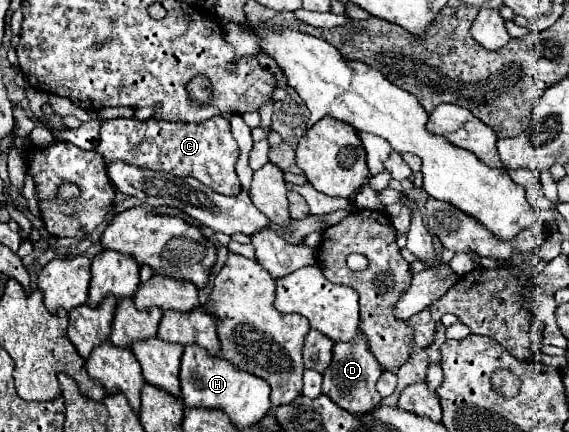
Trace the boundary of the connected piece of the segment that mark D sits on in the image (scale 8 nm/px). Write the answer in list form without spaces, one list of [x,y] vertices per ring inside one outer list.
[[[360,334],[352,342],[338,342],[338,344],[334,344],[332,364],[324,372],[324,380],[322,380],[322,394],[328,396],[334,404],[338,404],[340,408],[348,410],[354,416],[368,414],[382,400],[382,396],[376,392],[376,382],[378,382],[380,374],[382,374],[382,368],[374,360],[372,352],[368,350],[366,336]]]

